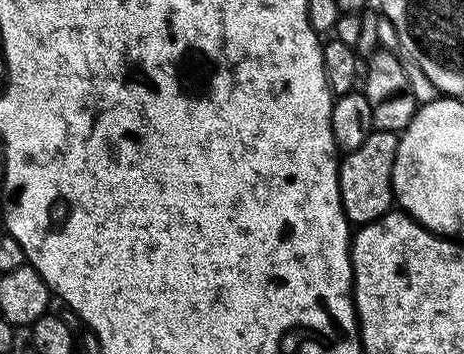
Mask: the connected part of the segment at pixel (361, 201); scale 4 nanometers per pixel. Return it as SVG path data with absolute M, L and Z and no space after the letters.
M374 129L371 136L367 136L367 140L363 140L363 144L359 144L359 148L348 151L340 159L337 175L339 176L339 196L341 197L341 203L343 204L343 212L349 218L350 223L353 224L364 224L367 222L374 222L377 218L383 217L384 214L389 213L390 210L394 209L395 199L393 197L393 165L395 164L395 152L397 151L397 140L398 135L392 130L379 130Z

